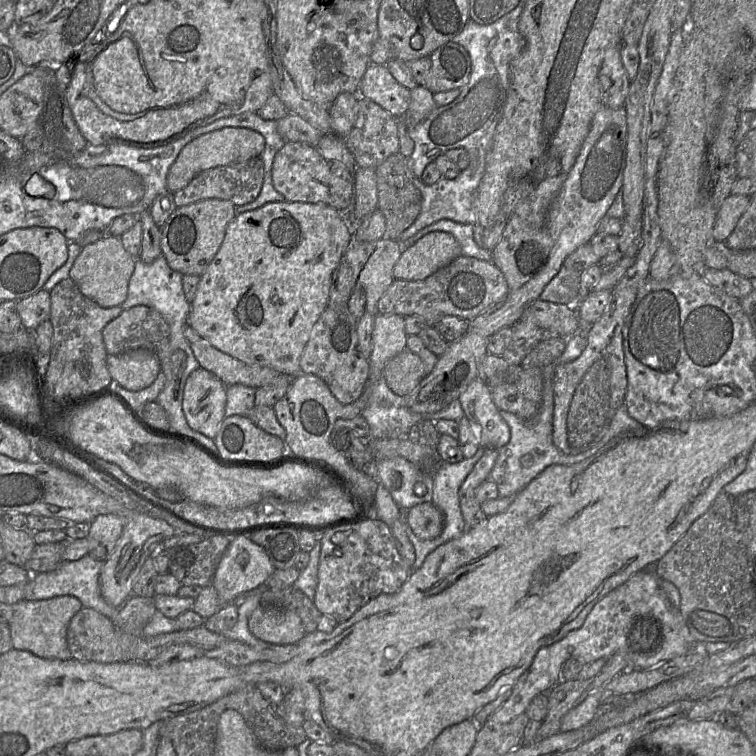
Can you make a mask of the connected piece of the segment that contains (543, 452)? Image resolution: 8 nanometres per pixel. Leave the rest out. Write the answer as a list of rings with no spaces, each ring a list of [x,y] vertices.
[[[553,367],[543,369],[543,392],[541,405],[534,417],[525,420],[517,415],[499,410],[510,429],[508,442],[498,450],[498,457],[490,472],[489,478],[497,484],[499,496],[513,497],[545,468],[552,465],[570,465],[584,460],[598,451],[591,449],[578,455],[566,455],[561,452],[552,440],[553,418]]]

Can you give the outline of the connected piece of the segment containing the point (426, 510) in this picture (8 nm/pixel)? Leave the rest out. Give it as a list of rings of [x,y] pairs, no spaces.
[[[431,501],[417,504],[405,513],[408,529],[418,538],[428,540],[438,537],[444,527],[444,514]]]

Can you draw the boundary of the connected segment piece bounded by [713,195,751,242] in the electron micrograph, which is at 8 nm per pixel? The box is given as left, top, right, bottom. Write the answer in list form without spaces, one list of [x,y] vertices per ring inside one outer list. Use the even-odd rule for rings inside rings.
[[[730,195],[724,202],[713,226],[713,238],[725,242],[750,205],[751,198],[745,195]]]

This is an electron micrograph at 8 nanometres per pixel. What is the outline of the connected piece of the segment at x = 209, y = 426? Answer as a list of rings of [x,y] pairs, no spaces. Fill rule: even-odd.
[[[199,367],[187,378],[182,408],[189,426],[214,439],[225,416],[226,385]]]

